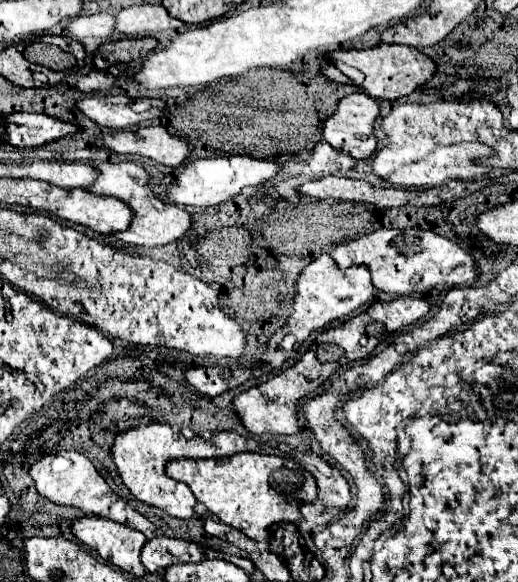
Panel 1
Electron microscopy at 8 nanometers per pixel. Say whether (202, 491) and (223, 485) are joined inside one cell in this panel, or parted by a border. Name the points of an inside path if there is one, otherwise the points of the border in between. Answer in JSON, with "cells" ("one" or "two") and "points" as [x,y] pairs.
{"cells":"one","points":[[212,486]]}

